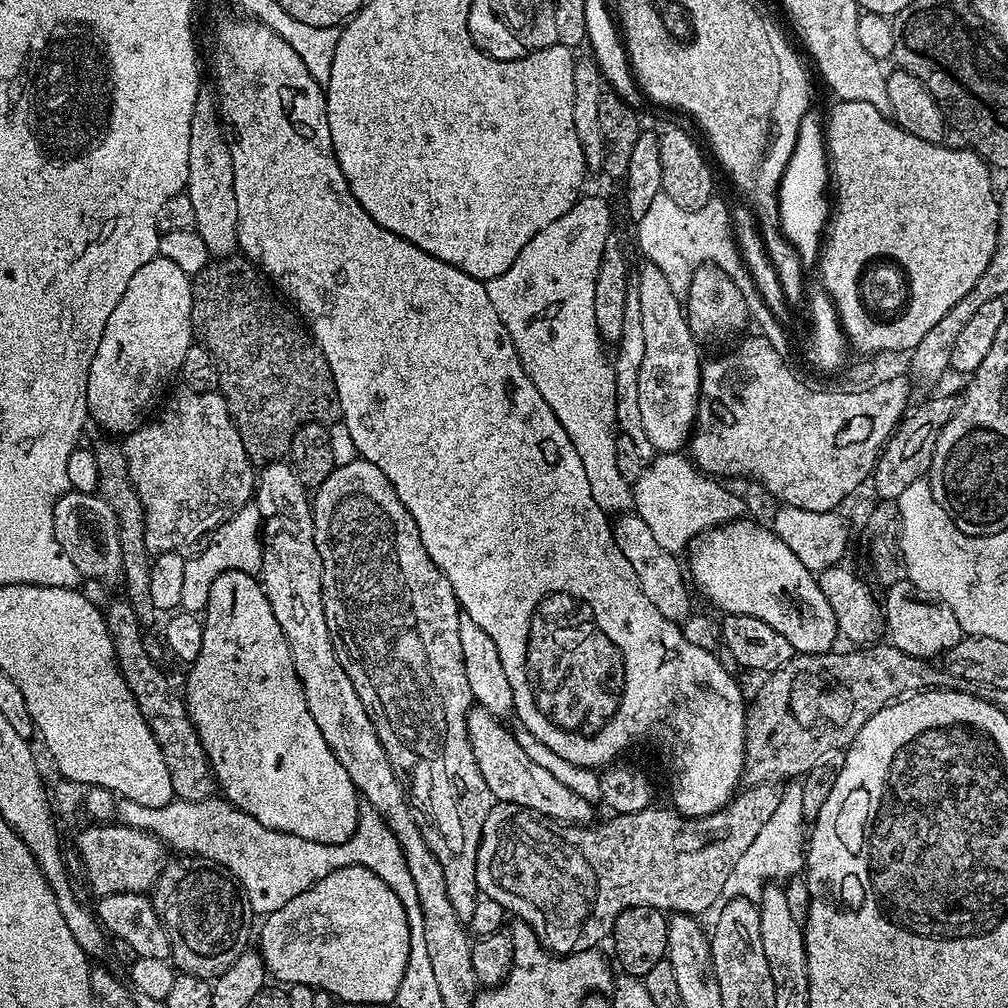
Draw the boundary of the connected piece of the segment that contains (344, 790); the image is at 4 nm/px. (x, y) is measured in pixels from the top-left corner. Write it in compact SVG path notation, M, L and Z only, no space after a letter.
M238 570L218 574L218 578L214 578L214 586L210 586L210 598L208 607L202 613L202 623L204 626L202 650L198 658L191 661L189 668L192 669L188 672L188 685L185 686L184 692L182 688L182 699L187 705L188 716L196 728L204 753L208 755L208 765L212 768L212 775L216 777L216 786L222 793L223 799L227 800L233 808L241 808L270 830L294 834L310 842L323 844L346 842L346 838L350 838L356 829L362 811L362 800L350 774L346 774L346 766L342 766L342 762L334 758L330 746L326 746L326 738L322 738L322 730L318 730L318 722L314 722L314 714L310 714L310 706L306 706L306 694L294 670L294 658L290 658L290 646L286 642L286 634L282 634L282 626L278 626L278 618L274 618L274 610L270 610L270 602L259 579L251 572Z

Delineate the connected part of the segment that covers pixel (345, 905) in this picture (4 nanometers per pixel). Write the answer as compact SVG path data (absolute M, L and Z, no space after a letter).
M361 864L354 866L342 866L338 870L334 870L330 874L326 874L326 878L322 878L316 884L311 884L305 892L298 894L298 898L290 898L290 902L286 902L286 906L282 906L279 910L267 913L263 917L264 925L259 925L258 936L260 932L260 945L258 951L260 957L264 959L264 967L267 975L272 976L281 985L284 984L305 984L309 990L320 989L326 991L337 1001L345 1000L348 1004L389 1004L395 1001L398 994L398 986L402 986L402 974L406 974L406 966L410 962L408 956L412 952L412 932L408 929L409 909L398 898L398 894L394 894L394 890L390 890L390 886L386 886L386 882L382 882L382 878L378 878L378 874L374 874L374 870L370 870Z

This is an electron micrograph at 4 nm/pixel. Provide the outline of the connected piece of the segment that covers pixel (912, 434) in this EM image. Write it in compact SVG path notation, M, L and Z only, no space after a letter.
M932 396L924 400L920 405L913 407L905 415L904 419L896 426L889 440L884 443L884 448L876 460L876 465L870 477L870 488L880 495L879 499L884 502L899 501L902 490L907 490L912 483L925 479L928 468L934 458L934 446L938 442L938 434L946 422L956 412L957 397Z

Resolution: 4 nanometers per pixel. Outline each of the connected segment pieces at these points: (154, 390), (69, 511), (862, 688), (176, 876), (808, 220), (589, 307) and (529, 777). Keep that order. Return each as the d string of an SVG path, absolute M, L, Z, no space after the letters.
M157 254L146 266L134 273L134 278L126 286L118 306L114 306L110 319L106 322L106 330L102 334L102 342L98 342L98 350L94 354L94 362L90 362L90 374L86 386L86 402L91 423L113 432L116 438L123 438L132 433L149 419L148 411L156 399L161 399L160 391L171 376L175 377L182 366L182 358L186 358L186 350L194 343L192 330L192 282L170 258Z
M67 491L59 496L52 511L54 514L54 538L58 546L74 562L81 577L101 580L112 584L121 579L122 550L116 511L105 502L104 497L91 492Z
M880 642L875 646L865 647L863 650L848 650L852 652L839 652L833 650L831 652L819 652L813 656L805 656L803 654L793 655L790 662L786 662L786 666L782 666L778 670L767 673L763 677L764 685L756 692L756 697L751 697L750 703L747 705L744 714L744 774L742 777L745 785L767 784L769 782L788 782L793 778L803 777L804 773L814 766L814 762L818 762L818 758L822 758L822 754L826 754L830 750L844 750L852 743L852 739L858 734L858 730L862 730L862 726L866 726L866 722L870 722L870 718L874 718L874 714L878 714L878 710L882 710L887 704L891 704L903 697L905 693L911 694L921 690L935 690L941 686L952 690L957 687L958 681L946 670L935 668L935 663L928 660L919 660L917 656L908 656L902 650L892 647L891 643Z
M180 854L177 860L165 863L162 874L156 879L156 885L151 889L150 899L159 914L165 930L168 931L172 954L171 963L181 973L197 976L212 982L220 976L249 947L248 935L253 935L253 917L245 901L244 893L239 884L224 871L223 868L203 860L200 856Z
M811 106L805 112L802 118L802 122L799 126L795 148L785 168L785 172L783 174L783 177L781 178L781 182L779 185L777 185L777 188L776 188L776 192L778 192L778 218L780 220L780 224L778 224L779 231L781 231L783 235L787 238L787 240L790 242L790 244L794 246L795 252L799 256L800 265L804 268L806 272L811 271L817 265L817 262L819 261L819 254L822 250L822 241L827 229L827 225L830 220L830 200L829 200L829 197L828 197L828 200L826 198L826 192L828 190L828 193L829 193L829 190L830 190L830 162L827 158L827 137L826 137L826 126L825 126L826 120L825 120L823 111L820 112L816 108L817 108L816 106Z
M581 195L558 222L550 222L546 230L538 230L526 246L514 258L510 270L506 274L498 274L498 278L487 281L490 302L498 318L502 318L502 326L506 326L506 334L510 334L510 342L514 342L514 350L518 350L518 358L534 386L538 386L538 394L546 398L546 406L554 410L554 418L562 422L562 430L570 434L570 442L574 442L574 450L578 450L578 458L582 458L582 467L586 469L586 479L590 481L590 494L594 494L594 502L609 514L628 514L632 507L632 484L618 470L618 462L614 458L614 446L618 429L615 418L615 374L609 357L604 357L605 341L598 334L598 326L594 322L594 282L598 278L598 262L602 262L602 250L606 246L610 229L608 229L608 204L600 196Z
M472 706L466 716L466 730L470 738L470 750L474 750L474 762L478 762L478 770L482 770L482 778L486 778L486 786L490 786L493 797L502 804L517 804L537 812L539 816L548 816L551 820L559 820L562 824L587 825L592 816L593 801L582 798L570 790L570 786L562 786L546 766L538 766L534 758L530 758L528 749L523 748L519 739L503 728L501 721L491 716L485 708Z

